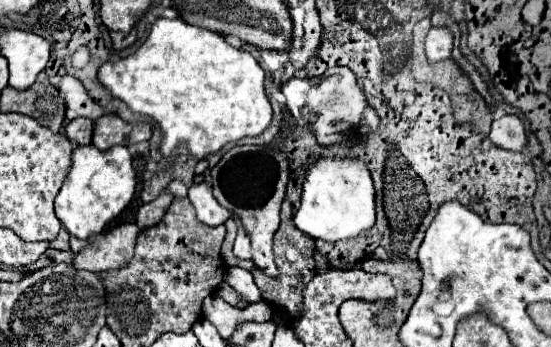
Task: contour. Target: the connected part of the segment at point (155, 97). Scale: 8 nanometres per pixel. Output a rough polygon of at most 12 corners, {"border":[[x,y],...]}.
{"border":[[182,19],[98,79],[204,159],[272,123],[248,51]]}

